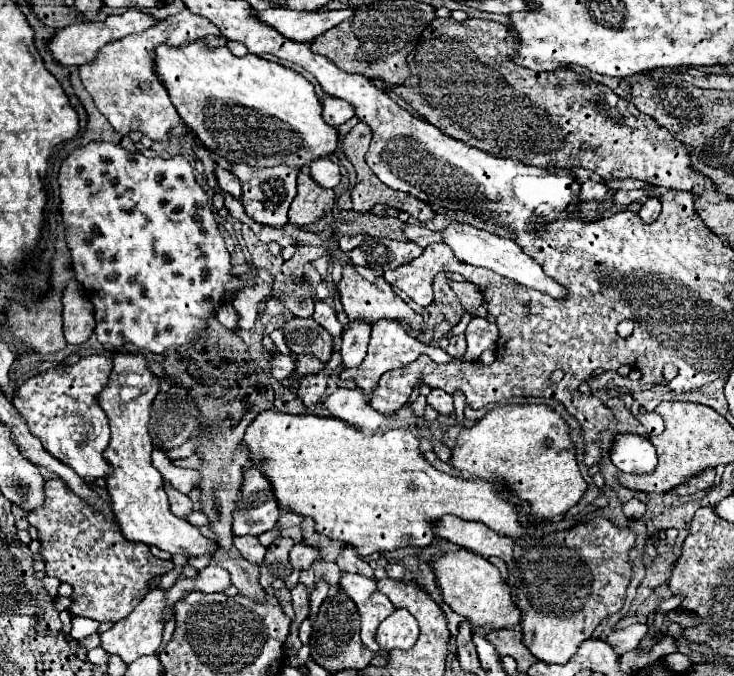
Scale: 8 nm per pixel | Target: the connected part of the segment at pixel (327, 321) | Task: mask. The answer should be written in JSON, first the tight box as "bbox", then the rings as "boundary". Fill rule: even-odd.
{"bbox":[314,301,344,339],"boundary":[[[318,301],[316,303],[316,311],[314,311],[314,321],[318,325],[322,325],[334,339],[342,337],[342,327],[344,325],[338,321],[338,317],[336,317],[336,313],[334,313],[334,309],[330,305]]]}

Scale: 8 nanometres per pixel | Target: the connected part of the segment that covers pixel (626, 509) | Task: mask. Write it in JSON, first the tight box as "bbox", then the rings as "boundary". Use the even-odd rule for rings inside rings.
{"bbox":[622,498,646,519],"boundary":[[[632,498],[625,504],[623,504],[622,511],[629,519],[639,519],[643,516],[646,511],[644,503],[636,498]]]}

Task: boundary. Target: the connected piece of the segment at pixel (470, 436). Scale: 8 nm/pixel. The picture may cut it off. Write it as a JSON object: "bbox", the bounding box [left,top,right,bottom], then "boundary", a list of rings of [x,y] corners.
{"bbox":[452,403,588,521],"boundary":[[[508,403],[488,411],[474,427],[458,435],[452,465],[478,479],[502,477],[514,495],[530,503],[530,515],[542,521],[566,513],[588,489],[578,467],[570,427],[548,405]]]}

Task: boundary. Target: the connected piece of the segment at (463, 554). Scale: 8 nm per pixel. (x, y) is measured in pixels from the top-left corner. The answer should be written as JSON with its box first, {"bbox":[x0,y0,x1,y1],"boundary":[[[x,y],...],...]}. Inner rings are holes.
{"bbox":[432,549,522,629],"boundary":[[[460,549],[454,553],[436,555],[432,559],[432,567],[436,573],[436,581],[442,589],[444,603],[448,603],[458,615],[470,619],[474,627],[480,627],[484,623],[492,623],[494,629],[510,629],[520,625],[522,611],[512,601],[510,585],[500,577],[498,567],[482,555]]]}

